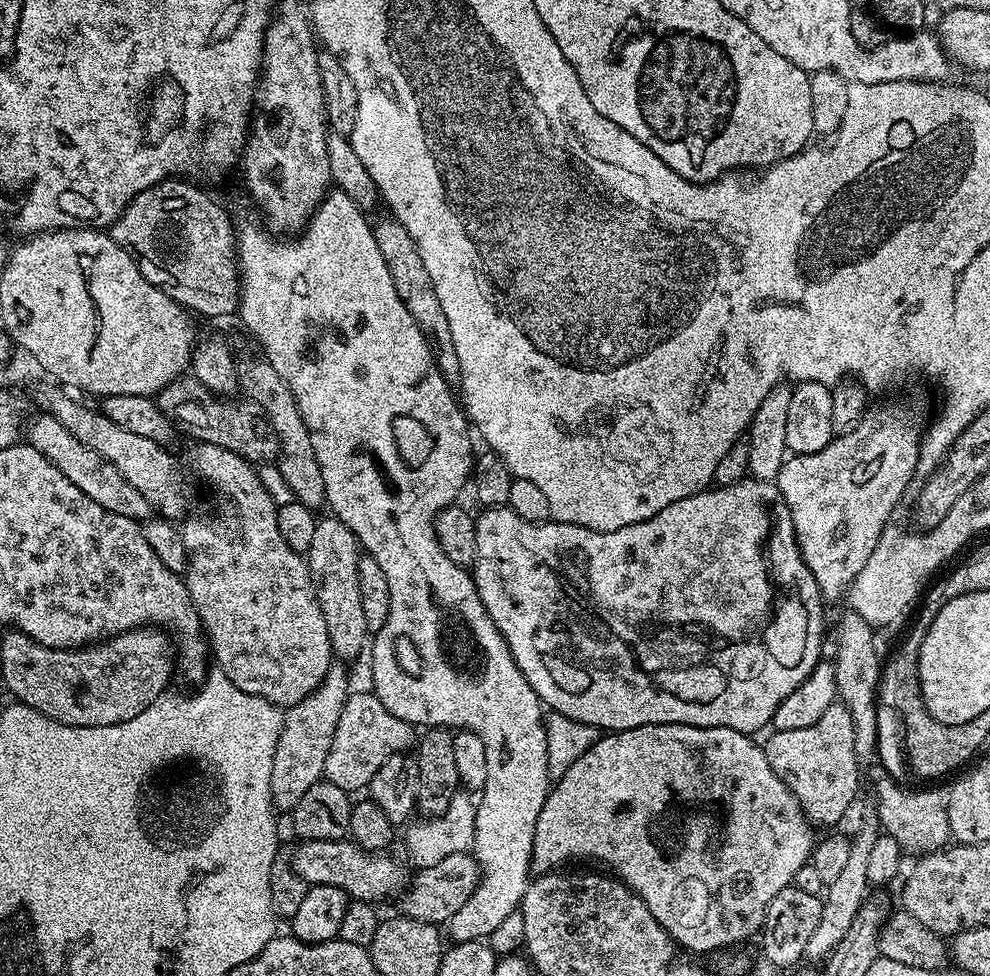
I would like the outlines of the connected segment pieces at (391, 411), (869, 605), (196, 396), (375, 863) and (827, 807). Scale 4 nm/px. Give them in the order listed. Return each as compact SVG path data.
M332 190L317 204L316 211L295 238L277 238L260 222L255 224L254 221L248 220L244 225L240 224L235 229L240 280L238 319L240 318L248 327L249 334L260 343L260 348L264 351L261 352L263 359L267 360L270 366L274 366L278 374L282 374L282 378L294 394L298 410L306 422L306 430L310 430L310 442L314 446L314 458L318 458L318 466L322 470L322 482L326 482L326 504L329 509L332 507L331 515L350 526L350 530L360 542L361 549L367 550L376 559L390 582L390 614L386 614L386 626L382 626L382 630L375 633L370 644L373 684L371 687L374 689L374 695L382 702L382 706L386 706L386 710L390 710L390 714L394 714L394 718L402 718L402 722L413 726L424 724L425 729L446 728L473 732L482 738L482 746L486 746L486 786L479 793L478 803L474 808L474 842L471 846L471 851L480 866L480 880L476 884L474 894L470 894L470 899L466 901L466 906L462 906L462 910L458 910L458 914L454 914L454 918L448 921L446 932L453 936L451 939L455 943L487 941L490 938L488 936L494 935L511 916L513 919L517 915L530 883L534 830L538 826L538 814L542 814L542 806L550 791L542 705L530 682L526 682L522 670L518 670L508 649L508 643L502 638L498 626L494 626L486 606L482 606L482 598L472 580L471 571L465 565L450 562L436 537L436 515L444 508L453 507L457 503L456 495L459 494L460 487L463 484L465 487L472 475L474 451L472 452L472 440L468 437L470 424L453 385L449 384L447 378L438 370L430 346L422 330L418 330L418 322L414 322L410 318L410 310L402 306L402 298L398 298L398 290L394 290L394 278L390 278L390 270L386 270L386 262L382 262L378 242L374 242L372 224L364 216L367 215L344 192Z
M961 500L952 507L950 514L946 514L946 518L942 518L942 522L938 522L938 526L915 531L903 532L895 526L885 528L882 538L878 538L878 546L874 546L874 554L870 554L870 562L866 562L863 571L865 575L876 574L876 586L857 582L848 589L848 608L866 623L873 626L894 623L912 603L917 603L918 597L929 583L928 576L935 577L940 572L939 568L970 540L968 516L962 516Z
M185 374L180 379L167 384L155 397L155 402L172 419L172 423L183 435L185 432L186 435L193 436L193 441L225 448L249 462L275 461L280 454L280 443L270 426L270 422L264 416L264 411L247 398L236 399L217 396L215 392L211 392L206 386L202 386L202 382L198 382L195 376Z
M351 839L342 840L300 840L297 848L290 852L292 869L310 886L338 886L353 901L364 901L375 905L376 900L399 897L406 887L404 868L388 856L387 851L367 852L352 843Z
M837 702L818 718L814 726L802 730L773 731L768 744L763 745L766 758L786 782L786 786L800 799L805 816L813 825L836 824L852 808L860 792L860 768L854 748L854 723L844 703Z

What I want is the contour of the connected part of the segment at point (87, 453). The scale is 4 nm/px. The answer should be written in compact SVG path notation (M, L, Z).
M50 414L43 415L36 416L29 422L27 443L36 447L54 466L58 466L58 470L62 470L62 474L66 474L66 478L70 478L74 486L78 486L87 497L93 498L103 509L122 514L123 517L137 522L151 517L152 507L149 501L141 491L126 482L126 478L118 472L116 466L84 443L78 442L78 438L74 438L74 434L70 434L70 430L66 430L66 426L58 422L58 418Z

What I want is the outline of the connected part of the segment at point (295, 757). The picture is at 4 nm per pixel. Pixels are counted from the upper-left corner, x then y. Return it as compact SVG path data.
M340 662L333 663L326 678L302 702L291 705L284 712L282 734L278 734L278 746L274 750L272 771L272 803L281 813L291 813L310 786L322 779L326 766L326 754L330 754L330 742L334 742L334 730L338 730L338 718L342 718L342 706L350 695L348 672Z

